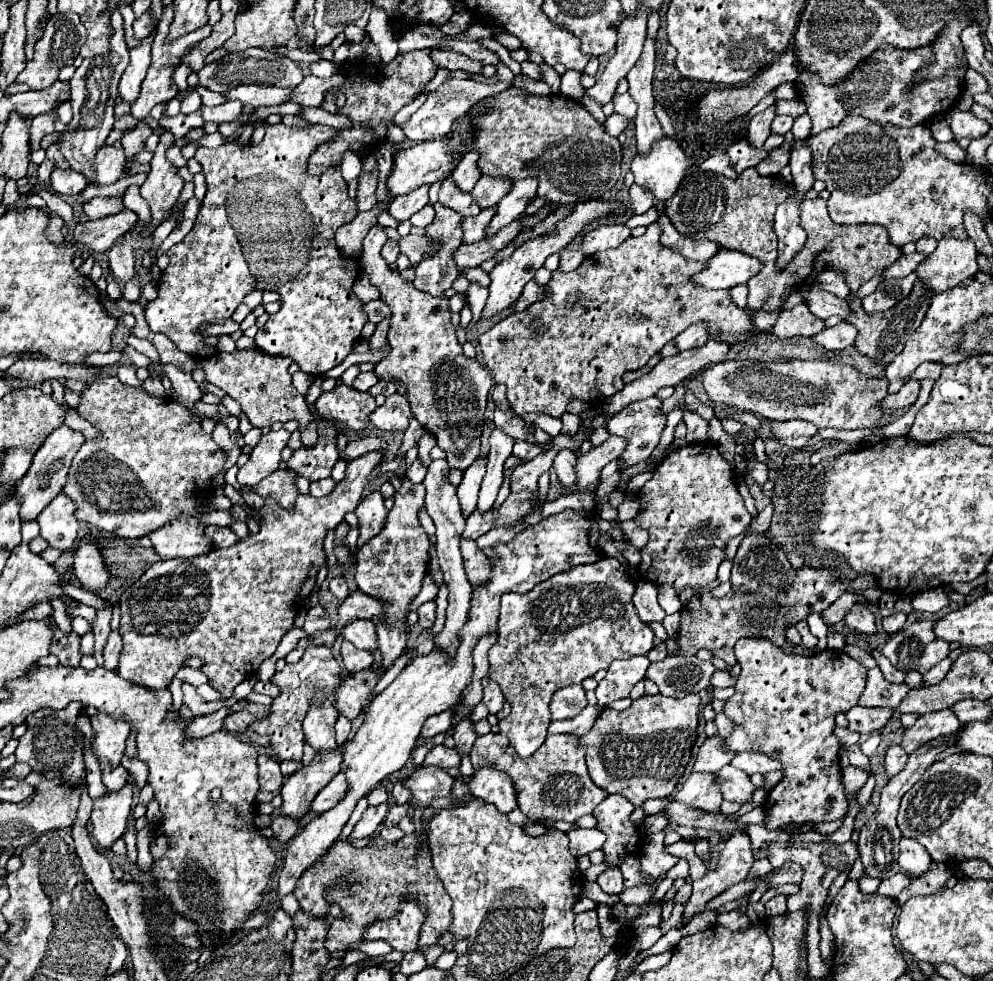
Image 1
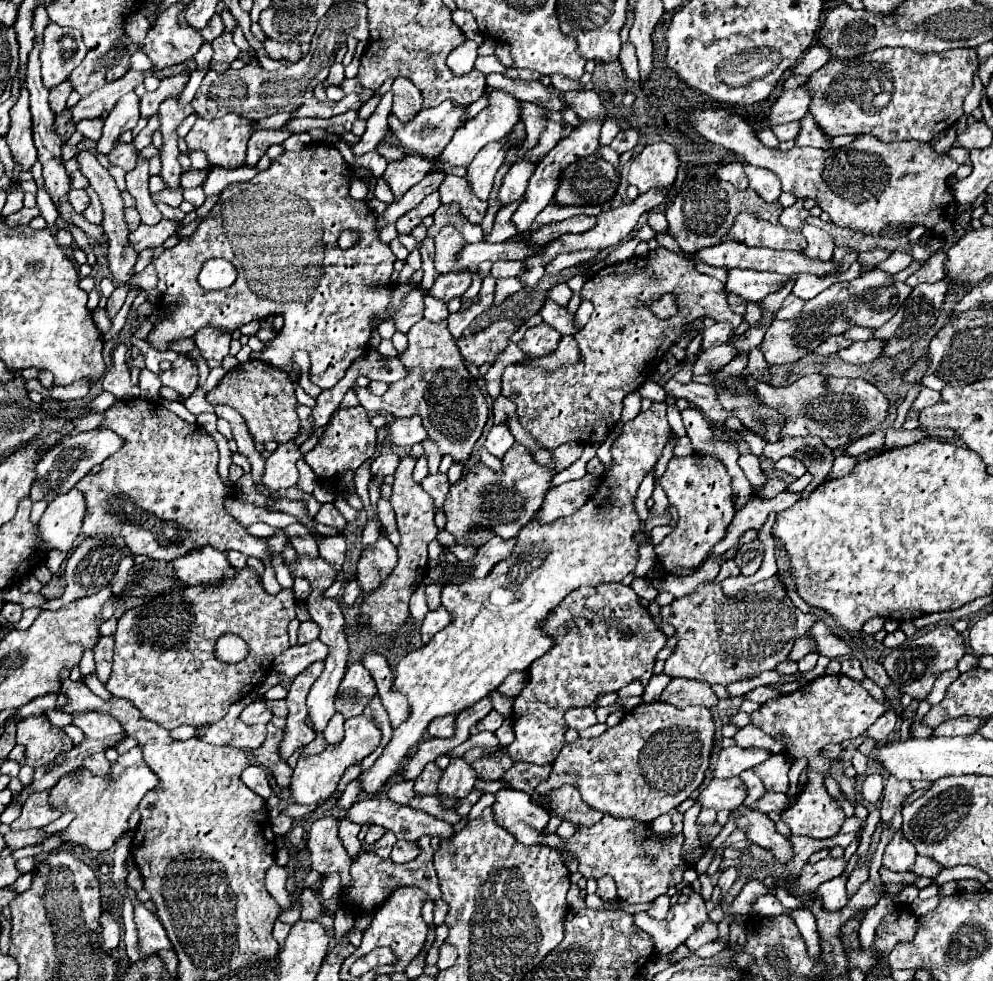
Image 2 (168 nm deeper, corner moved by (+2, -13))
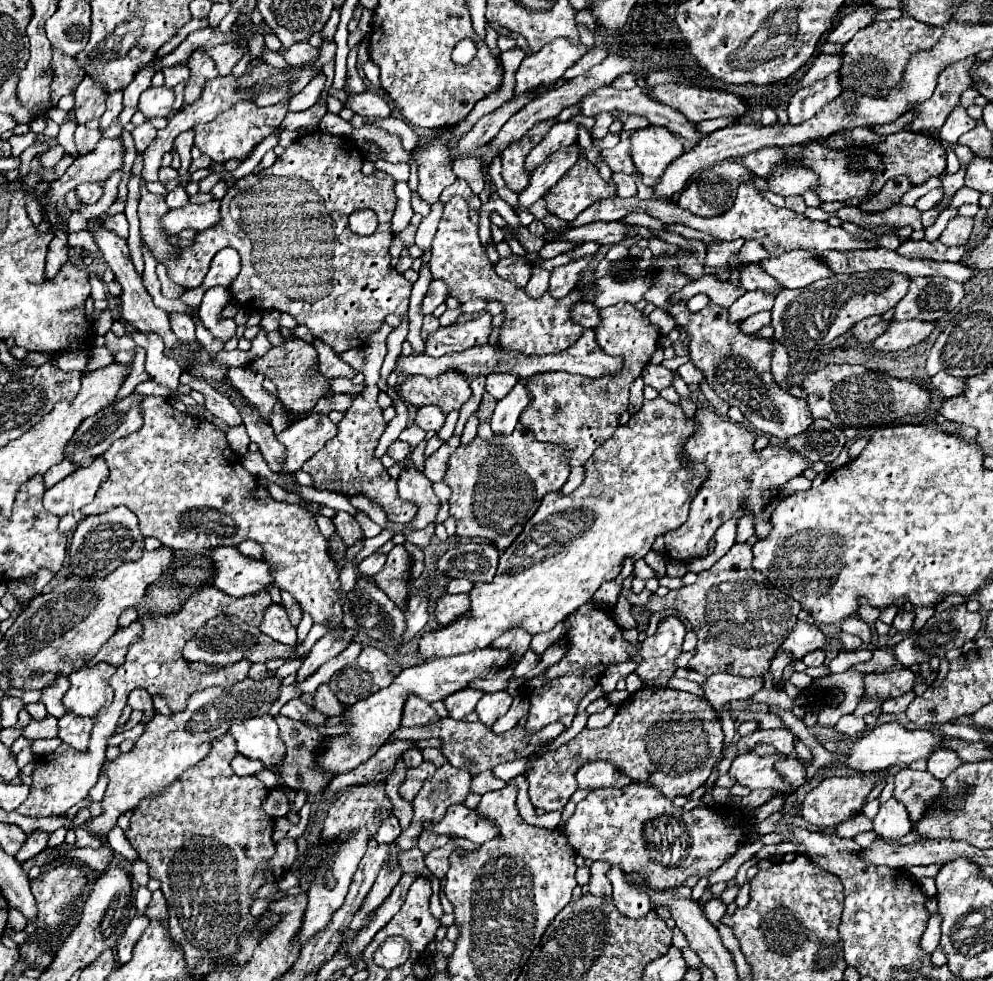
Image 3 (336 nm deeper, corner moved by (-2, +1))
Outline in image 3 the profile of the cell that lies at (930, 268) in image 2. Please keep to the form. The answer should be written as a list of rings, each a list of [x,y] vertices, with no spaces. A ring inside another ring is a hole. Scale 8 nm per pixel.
[[[964,216],[952,218],[944,228],[944,232],[940,234],[940,242],[944,246],[964,246],[972,232],[972,222],[974,222],[972,218],[964,218]]]

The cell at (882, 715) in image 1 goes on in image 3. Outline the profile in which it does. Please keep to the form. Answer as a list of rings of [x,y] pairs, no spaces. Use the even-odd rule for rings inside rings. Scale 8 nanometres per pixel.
[[[914,692],[902,694],[902,696],[898,696],[898,698],[890,698],[890,700],[886,700],[886,702],[882,704],[882,714],[902,714],[902,712],[906,712],[908,704],[910,704],[914,698],[916,698]]]

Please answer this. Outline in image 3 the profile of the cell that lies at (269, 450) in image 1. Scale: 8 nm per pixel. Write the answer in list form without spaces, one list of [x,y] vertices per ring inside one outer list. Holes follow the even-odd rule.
[[[310,414],[288,426],[276,438],[286,446],[286,458],[280,464],[286,474],[294,474],[336,434],[336,424],[326,414]]]

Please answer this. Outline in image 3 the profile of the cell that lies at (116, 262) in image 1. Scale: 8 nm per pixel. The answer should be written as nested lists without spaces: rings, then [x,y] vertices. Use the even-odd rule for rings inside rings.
[[[78,124],[78,128],[76,128],[76,138],[74,138],[78,152],[80,152],[80,154],[88,154],[90,150],[94,150],[96,142],[100,140],[100,136],[102,136],[100,130],[88,130],[86,126]]]

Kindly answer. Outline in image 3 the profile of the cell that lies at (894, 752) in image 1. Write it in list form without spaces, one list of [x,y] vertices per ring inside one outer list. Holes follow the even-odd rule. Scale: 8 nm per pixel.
[[[902,768],[894,774],[894,798],[906,806],[912,822],[918,822],[922,810],[926,810],[926,802],[930,802],[934,794],[940,794],[940,788],[940,780],[930,772]]]

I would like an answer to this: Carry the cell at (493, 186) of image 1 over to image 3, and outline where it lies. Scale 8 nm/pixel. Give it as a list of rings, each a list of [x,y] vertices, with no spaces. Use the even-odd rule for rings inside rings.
[[[558,122],[550,128],[550,132],[542,138],[540,144],[536,144],[530,154],[524,160],[526,172],[532,172],[536,166],[540,166],[550,154],[554,154],[560,148],[570,146],[578,138],[578,126],[572,122]]]

